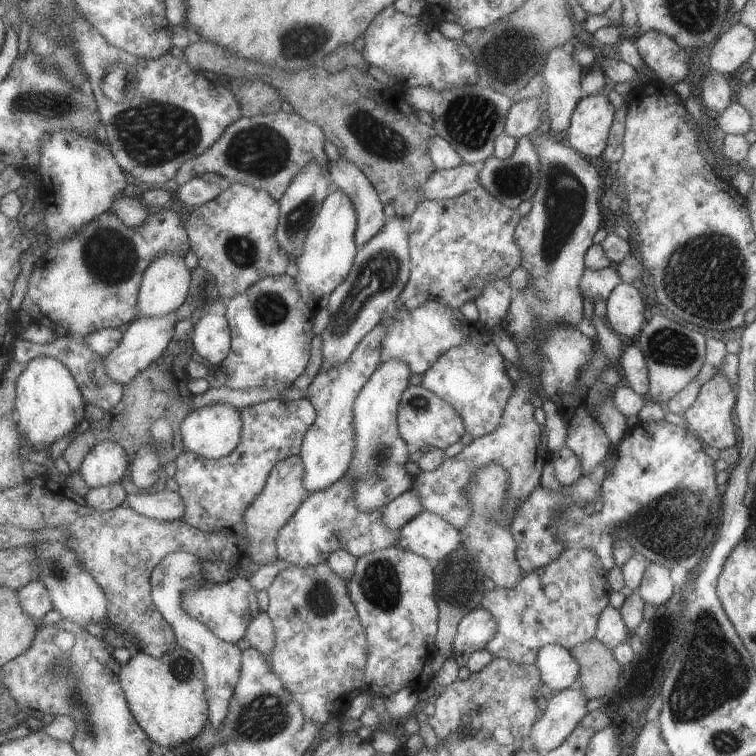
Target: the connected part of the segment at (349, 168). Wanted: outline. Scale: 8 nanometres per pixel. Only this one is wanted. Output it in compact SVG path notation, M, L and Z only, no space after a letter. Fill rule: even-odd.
M340 156L339 159L331 162L330 172L333 182L350 194L358 210L356 242L360 248L377 236L388 223L389 219L383 210L385 203L370 178L347 157Z

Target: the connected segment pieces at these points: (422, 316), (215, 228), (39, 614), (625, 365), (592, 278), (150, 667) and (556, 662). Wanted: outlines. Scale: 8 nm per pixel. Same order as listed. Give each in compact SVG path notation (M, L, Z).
M397 300L382 322L388 326L387 336L382 344L382 362L392 358L403 359L410 364L413 373L424 375L449 349L459 346L461 342L463 345L468 343L475 334L476 328L472 326L471 335L461 335L458 329L460 319L468 321L459 308L450 307L441 301L429 301L416 309L409 309Z
M235 183L190 214L186 225L198 265L215 275L223 298L229 300L247 292L264 278L292 272L288 254L276 237L281 208L280 201L268 190Z
M43 579L30 582L18 593L23 610L26 610L27 614L30 614L39 626L43 624L43 616L49 614L51 610L55 610L50 590Z
M629 346L623 349L620 356L619 366L621 366L621 373L623 383L631 387L633 392L640 394L647 398L648 394L648 374L645 362L645 357L641 349L636 346Z
M611 267L586 269L579 277L578 289L583 299L588 298L595 304L597 301L605 301L611 290L621 282L619 273Z
M179 647L160 659L138 651L122 666L120 679L137 722L155 742L170 749L193 741L209 726L205 676L201 660L190 650Z
M550 644L538 650L538 658L534 662L538 666L540 679L550 688L551 693L554 690L563 690L569 688L578 679L580 664L576 658L564 646Z

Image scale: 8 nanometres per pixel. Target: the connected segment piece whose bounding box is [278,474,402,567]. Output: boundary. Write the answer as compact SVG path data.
M355 477L340 478L323 490L311 493L295 516L282 528L278 538L279 556L291 565L302 567L327 563L338 550L354 554L358 559L366 554L400 546L400 530L391 530L383 518L383 509L363 510L356 497Z

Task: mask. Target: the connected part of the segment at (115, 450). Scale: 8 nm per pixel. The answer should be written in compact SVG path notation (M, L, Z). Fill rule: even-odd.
M103 439L84 457L80 473L91 489L115 485L129 468L125 447L112 439Z

